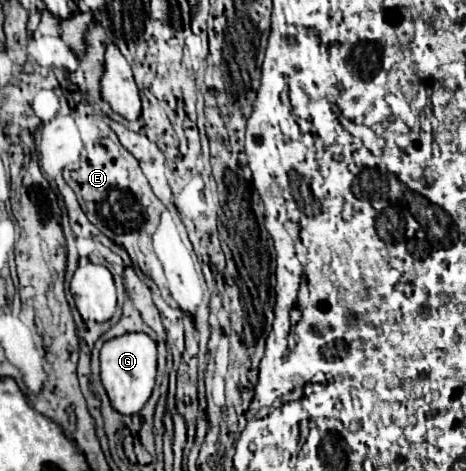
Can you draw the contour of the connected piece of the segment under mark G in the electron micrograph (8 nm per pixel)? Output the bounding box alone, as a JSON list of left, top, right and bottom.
[101,332,157,414]

